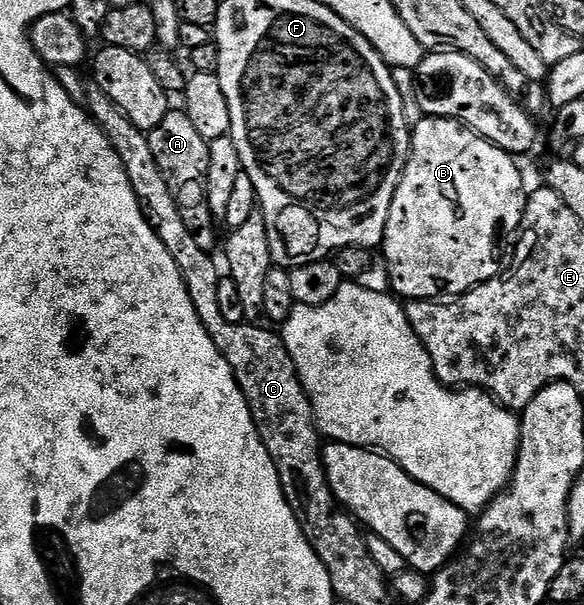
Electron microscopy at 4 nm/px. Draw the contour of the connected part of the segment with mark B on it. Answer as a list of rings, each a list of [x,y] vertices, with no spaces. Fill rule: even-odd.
[[[429,116],[414,125],[411,157],[397,186],[397,194],[393,194],[381,245],[383,260],[391,275],[390,291],[396,297],[407,302],[442,301],[461,296],[499,275],[504,263],[499,247],[506,236],[514,237],[520,231],[529,195],[528,189],[523,189],[523,172],[515,160],[512,153],[498,148],[459,120]]]

